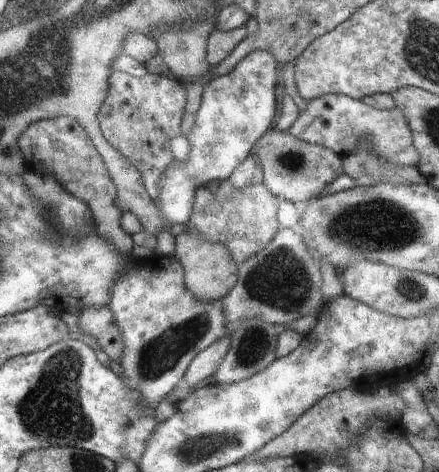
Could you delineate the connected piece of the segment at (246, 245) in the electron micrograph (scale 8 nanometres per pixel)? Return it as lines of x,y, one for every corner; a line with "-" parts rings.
229,180
207,182
195,191
189,207
192,211
190,221
197,231
187,231
185,223
184,232
193,232
203,239
222,243
240,266
241,262
258,254
277,235
281,228
277,221
279,202
263,183
239,189

